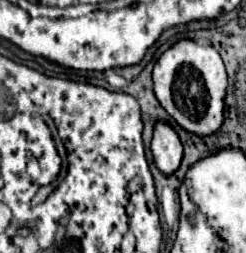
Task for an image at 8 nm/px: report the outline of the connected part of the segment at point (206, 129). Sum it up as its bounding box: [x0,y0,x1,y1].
[153,39,227,137]

